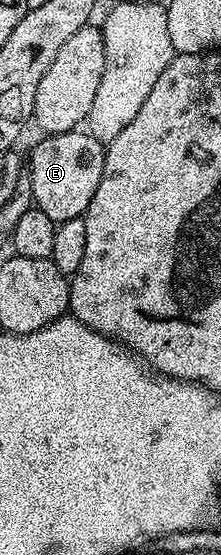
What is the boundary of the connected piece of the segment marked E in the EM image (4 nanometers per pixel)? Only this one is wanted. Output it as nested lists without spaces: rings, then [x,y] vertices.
[[[86,130],[62,132],[56,136],[47,134],[42,139],[32,150],[31,160],[29,156],[34,207],[42,210],[56,226],[66,220],[80,219],[89,202],[93,202],[93,194],[97,194],[97,182],[101,182],[105,166],[104,141],[93,138]]]

